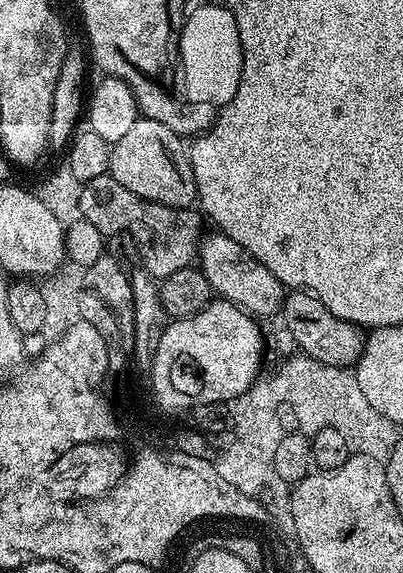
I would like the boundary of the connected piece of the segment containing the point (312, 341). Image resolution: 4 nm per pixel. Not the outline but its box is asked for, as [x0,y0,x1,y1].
[279,290,366,368]

